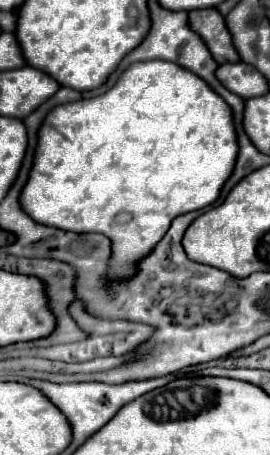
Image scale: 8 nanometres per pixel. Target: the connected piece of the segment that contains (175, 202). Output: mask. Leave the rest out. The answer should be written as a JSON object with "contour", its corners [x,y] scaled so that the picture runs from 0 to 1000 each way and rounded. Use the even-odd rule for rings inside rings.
{"contour":[[[607,132],[504,136],[437,171],[437,180],[393,207],[356,211],[356,215],[326,215],[326,220],[289,220],[289,224],[207,233],[170,255],[170,264],[156,268],[156,277],[141,286],[141,303],[148,308],[141,308],[141,325],[133,325],[133,343],[126,343],[126,365],[111,374],[111,391],[104,391],[96,409],[81,418],[74,448],[81,448],[81,457],[96,457],[89,466],[104,466],[133,488],[207,497],[222,505],[370,510],[370,514],[400,519],[407,532],[415,532],[407,580],[400,580],[400,593],[393,593],[393,615],[400,620],[489,611],[504,602],[504,589],[511,589],[519,571],[548,554],[563,554],[563,545],[600,527],[607,510],[622,510],[622,501],[630,501],[630,492],[652,475],[793,448],[815,431],[815,418],[822,418],[830,400],[852,391],[852,382],[867,374],[867,360],[874,360],[874,347],[881,347],[881,303],[874,303],[874,281],[867,281],[859,251],[844,246],[844,229],[830,229],[830,220],[815,220],[815,211],[800,211],[785,202],[785,193],[770,193],[770,185],[756,185],[741,176],[741,167],[711,167],[711,158],[696,158],[689,149],[667,149],[659,141],[622,141]]]}

